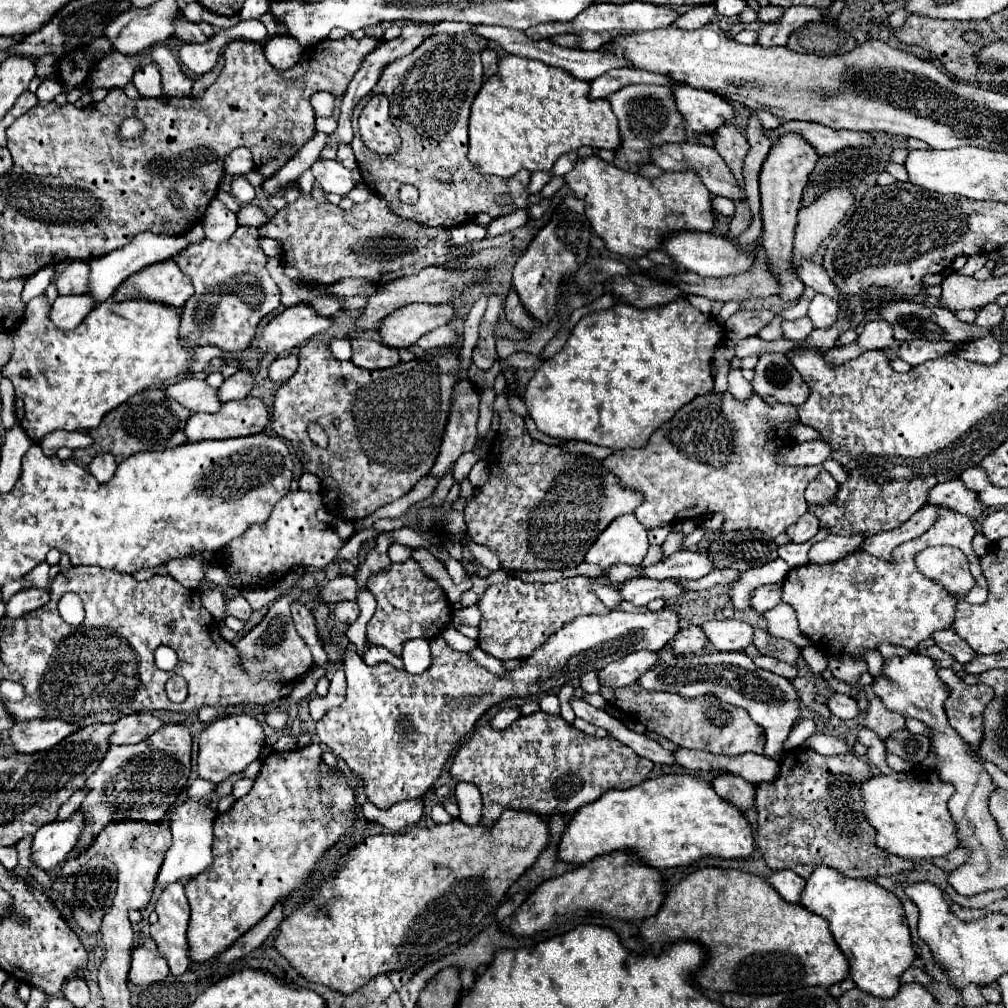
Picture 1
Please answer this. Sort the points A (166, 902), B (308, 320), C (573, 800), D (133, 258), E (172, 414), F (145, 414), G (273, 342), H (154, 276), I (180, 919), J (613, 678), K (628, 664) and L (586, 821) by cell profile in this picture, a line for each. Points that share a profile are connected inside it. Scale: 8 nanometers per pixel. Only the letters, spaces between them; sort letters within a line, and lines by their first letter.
A I
B G
C
D
E F
H
J K
L

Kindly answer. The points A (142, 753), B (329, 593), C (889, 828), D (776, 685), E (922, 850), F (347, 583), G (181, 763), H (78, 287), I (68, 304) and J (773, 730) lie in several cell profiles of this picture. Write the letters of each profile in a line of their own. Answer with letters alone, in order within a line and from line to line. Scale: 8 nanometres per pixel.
A G
B F
C E
D J
H
I

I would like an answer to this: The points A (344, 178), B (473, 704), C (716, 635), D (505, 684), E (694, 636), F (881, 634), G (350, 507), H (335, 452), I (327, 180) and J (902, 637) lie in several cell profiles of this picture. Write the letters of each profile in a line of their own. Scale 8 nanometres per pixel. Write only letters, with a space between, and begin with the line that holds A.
A I
B D
C
E
F J
G H

